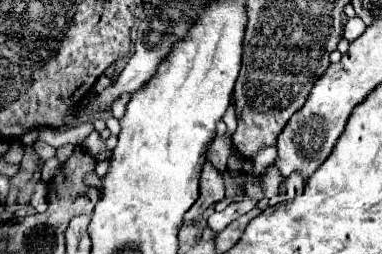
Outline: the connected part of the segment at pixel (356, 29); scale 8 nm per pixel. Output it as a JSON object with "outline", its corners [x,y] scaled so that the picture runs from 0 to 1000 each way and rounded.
{"outline":[[[937,67],[911,75],[906,98],[901,98],[901,154],[906,161],[927,161],[953,130],[953,114],[958,114],[958,98],[948,83],[937,83]]]}

